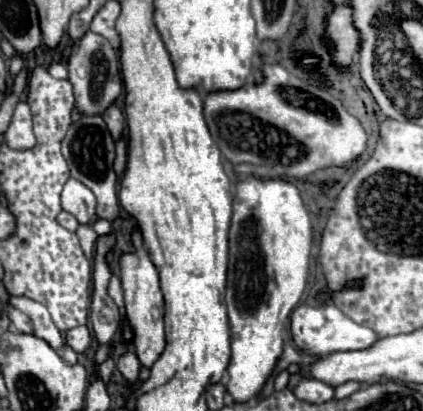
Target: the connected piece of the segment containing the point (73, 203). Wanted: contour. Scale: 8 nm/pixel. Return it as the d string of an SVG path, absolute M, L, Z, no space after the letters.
M70 178L62 190L62 208L80 224L88 224L96 214L96 196L80 180Z

